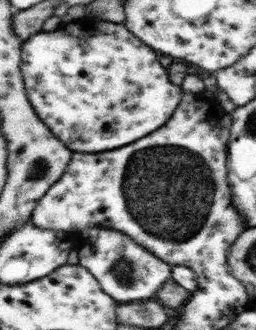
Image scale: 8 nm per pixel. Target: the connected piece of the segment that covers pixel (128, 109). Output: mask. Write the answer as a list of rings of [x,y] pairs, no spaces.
[[[85,17],[84,20],[78,20],[65,26],[62,25],[52,32],[40,31],[23,42],[21,45],[21,74],[28,100],[32,104],[37,116],[46,124],[46,127],[49,127],[50,131],[73,152],[98,153],[98,151],[118,149],[122,145],[128,145],[128,143],[132,143],[132,141],[136,141],[140,137],[146,137],[148,133],[160,129],[170,119],[170,116],[174,113],[178,104],[180,104],[183,90],[180,86],[170,83],[167,69],[160,64],[158,57],[158,51],[154,51],[154,49],[142,43],[142,40],[128,31],[123,24],[108,23],[108,21]]]

